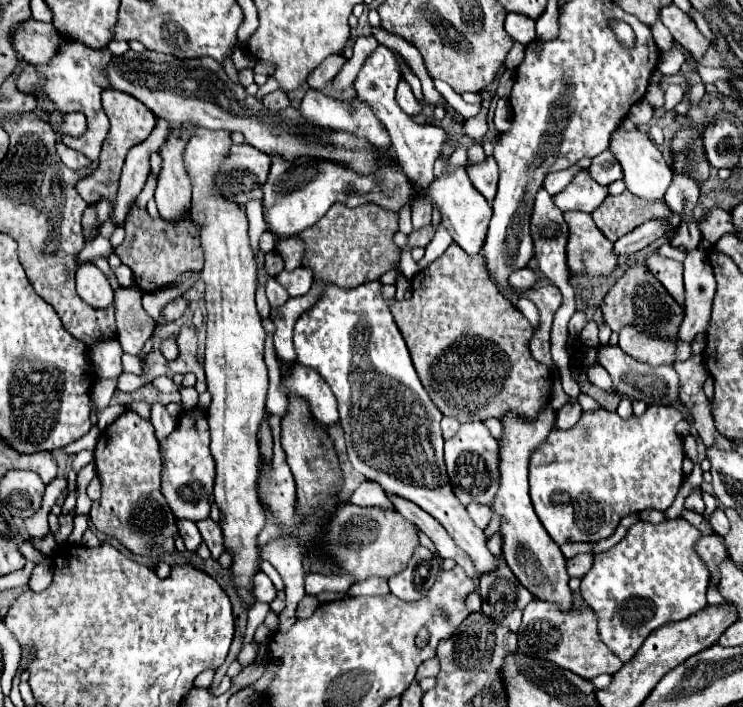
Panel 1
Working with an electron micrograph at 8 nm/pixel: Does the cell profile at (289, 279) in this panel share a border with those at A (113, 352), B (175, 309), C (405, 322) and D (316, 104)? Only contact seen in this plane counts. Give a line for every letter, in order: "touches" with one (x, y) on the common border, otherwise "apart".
A: apart
B: apart
C: apart
D: apart

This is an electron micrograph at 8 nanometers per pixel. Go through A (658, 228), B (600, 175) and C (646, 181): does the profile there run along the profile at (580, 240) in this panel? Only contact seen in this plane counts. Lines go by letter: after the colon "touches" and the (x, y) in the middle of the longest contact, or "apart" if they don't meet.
A: touches (614, 249)
B: apart
C: apart

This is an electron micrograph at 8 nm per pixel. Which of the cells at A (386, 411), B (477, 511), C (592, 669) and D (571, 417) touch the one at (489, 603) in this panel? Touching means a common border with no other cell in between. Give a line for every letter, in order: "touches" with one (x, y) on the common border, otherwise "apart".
A: touches (492, 569)
B: apart
C: touches (522, 614)
D: apart

